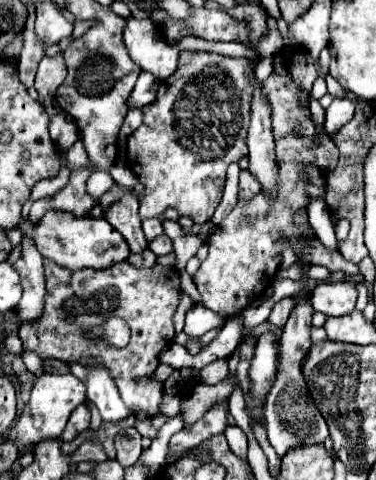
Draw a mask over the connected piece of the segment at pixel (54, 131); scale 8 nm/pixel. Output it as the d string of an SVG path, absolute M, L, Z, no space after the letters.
M67 115L51 117L49 131L51 131L51 139L59 149L69 149L80 138L76 123Z

